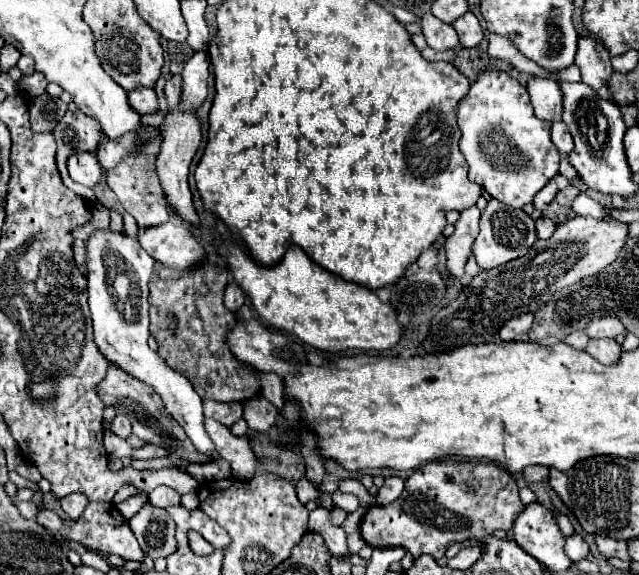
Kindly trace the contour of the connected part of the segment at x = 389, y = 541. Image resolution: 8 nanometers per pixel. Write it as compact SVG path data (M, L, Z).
M433 461L419 467L407 481L403 493L389 505L369 507L361 521L361 537L371 547L403 547L415 559L421 555L431 555L435 559L443 557L447 547L453 543L477 539L485 541L493 531L511 531L515 517L525 509L519 501L519 487L515 479L501 467L491 463L453 463L453 461Z

